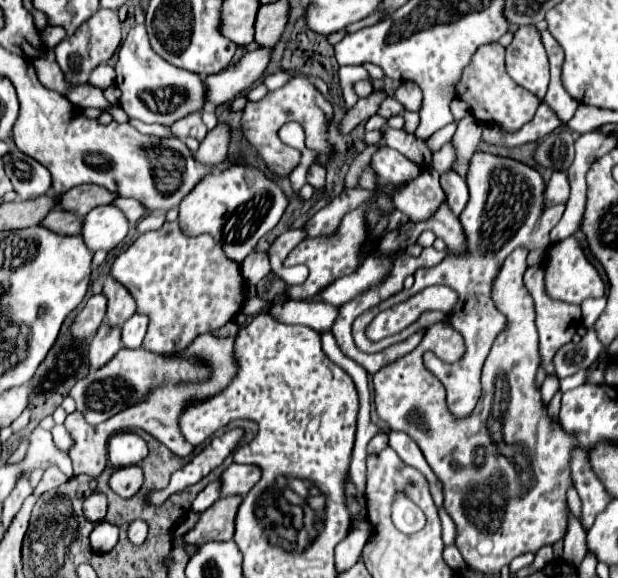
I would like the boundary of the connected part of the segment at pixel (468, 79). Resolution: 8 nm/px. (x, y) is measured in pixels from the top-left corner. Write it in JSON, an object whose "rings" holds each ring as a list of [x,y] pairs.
{"rings":[[[488,43],[482,45],[476,55],[472,57],[472,63],[468,65],[468,69],[464,69],[462,79],[456,87],[456,97],[470,103],[472,107],[472,115],[478,121],[486,121],[486,123],[500,123],[502,129],[506,131],[516,131],[520,129],[524,123],[528,123],[540,101],[534,93],[528,93],[528,89],[520,87],[504,69],[504,53],[506,49],[500,43]]]}

